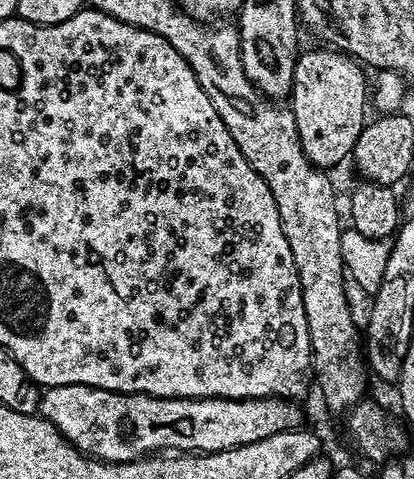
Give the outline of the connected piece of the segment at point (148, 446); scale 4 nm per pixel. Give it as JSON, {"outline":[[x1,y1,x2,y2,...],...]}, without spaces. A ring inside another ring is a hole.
{"outline":[[57,385,46,388,39,397,38,414,55,426,63,436,73,444,83,455,90,455,93,459,100,459,103,463,131,463,134,459,141,459,156,453,198,453,208,455,225,449,233,449,241,445,253,445,265,437,273,437,273,433,281,433,288,429,299,429,304,426,303,411,298,402,290,399,158,399,152,395,126,395,120,391,106,391,89,385]]}

